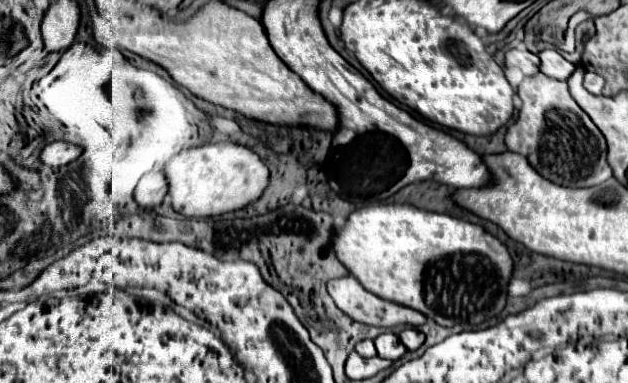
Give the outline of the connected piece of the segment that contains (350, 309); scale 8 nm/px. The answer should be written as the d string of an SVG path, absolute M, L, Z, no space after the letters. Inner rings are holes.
M355 276L333 278L327 282L327 290L335 300L337 308L349 314L357 322L365 322L371 326L397 326L397 324L411 324L421 326L427 322L427 316L419 310L383 300L369 290L365 290Z

